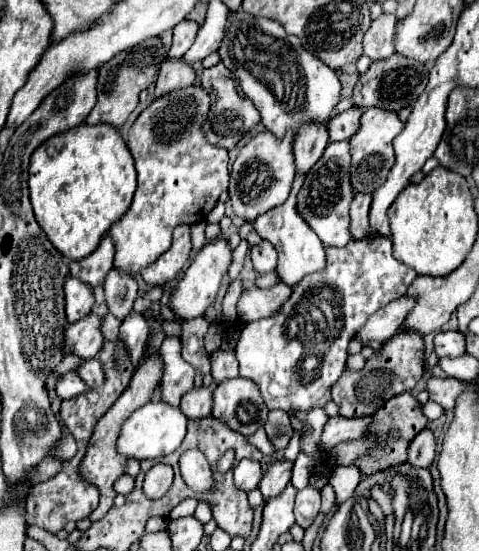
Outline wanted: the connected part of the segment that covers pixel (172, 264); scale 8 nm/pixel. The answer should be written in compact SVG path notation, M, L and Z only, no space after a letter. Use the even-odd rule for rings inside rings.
M180 225L174 229L174 241L172 247L160 255L150 267L142 271L142 277L148 285L164 285L168 281L174 281L176 275L184 269L184 265L190 259L192 243L190 243L190 227Z

